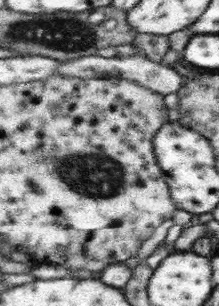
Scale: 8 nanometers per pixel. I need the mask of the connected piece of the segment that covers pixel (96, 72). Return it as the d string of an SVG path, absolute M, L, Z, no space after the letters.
M144 54L131 55L124 58L117 57L117 55L110 58L92 55L76 60L63 61L59 66L59 74L77 76L78 78L126 78L164 95L177 93L183 88L185 83L185 77L178 74L174 68L159 61L153 62Z

